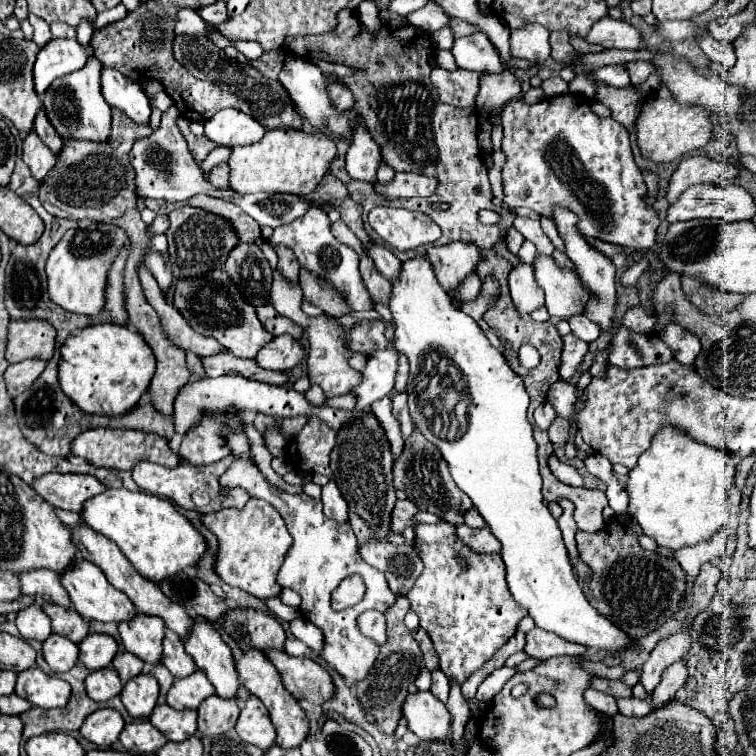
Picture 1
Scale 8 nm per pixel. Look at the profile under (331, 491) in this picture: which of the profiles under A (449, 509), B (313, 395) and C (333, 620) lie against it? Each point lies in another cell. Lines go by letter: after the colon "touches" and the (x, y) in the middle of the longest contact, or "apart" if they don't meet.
A: apart
B: apart
C: touches (330, 517)

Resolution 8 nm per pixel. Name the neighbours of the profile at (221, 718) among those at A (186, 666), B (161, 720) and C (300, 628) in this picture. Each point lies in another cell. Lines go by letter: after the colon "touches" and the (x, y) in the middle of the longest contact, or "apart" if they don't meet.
A: apart
B: touches (197, 721)
C: apart

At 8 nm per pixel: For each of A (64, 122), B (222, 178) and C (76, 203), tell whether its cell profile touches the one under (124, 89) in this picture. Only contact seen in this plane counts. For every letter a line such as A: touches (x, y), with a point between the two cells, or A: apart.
A: touches (101, 89)
B: apart
C: touches (129, 117)

